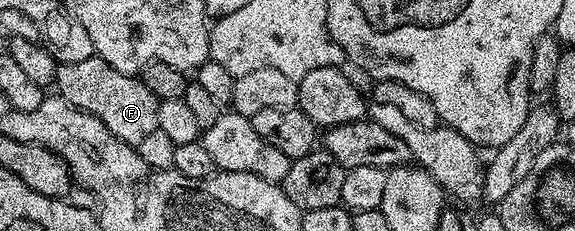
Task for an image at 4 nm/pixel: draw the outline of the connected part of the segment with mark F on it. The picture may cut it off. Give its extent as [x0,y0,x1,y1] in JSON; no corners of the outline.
[54,55,158,147]

